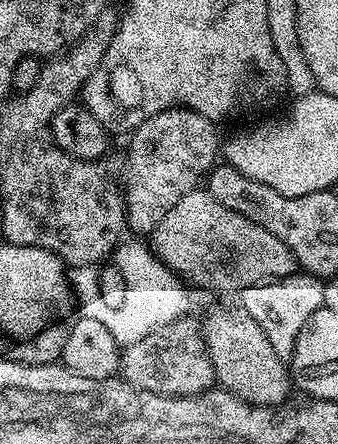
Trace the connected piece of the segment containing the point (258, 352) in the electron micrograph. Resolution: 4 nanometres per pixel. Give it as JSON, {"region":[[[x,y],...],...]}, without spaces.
{"region":[[[215,310],[207,322],[208,343],[215,361],[215,383],[221,389],[232,392],[250,405],[280,404],[288,396],[290,372],[285,361],[274,354],[270,338],[262,334],[262,326],[246,313],[237,310]]]}

